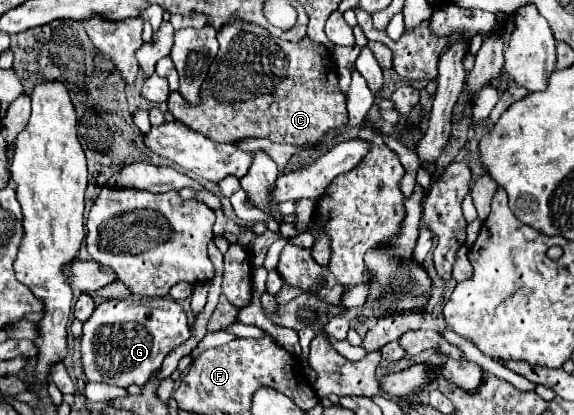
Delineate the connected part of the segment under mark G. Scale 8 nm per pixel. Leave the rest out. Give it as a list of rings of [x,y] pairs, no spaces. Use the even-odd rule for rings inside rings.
[[[106,299],[84,323],[80,351],[86,381],[118,387],[144,385],[162,359],[190,337],[186,311],[174,299]]]

